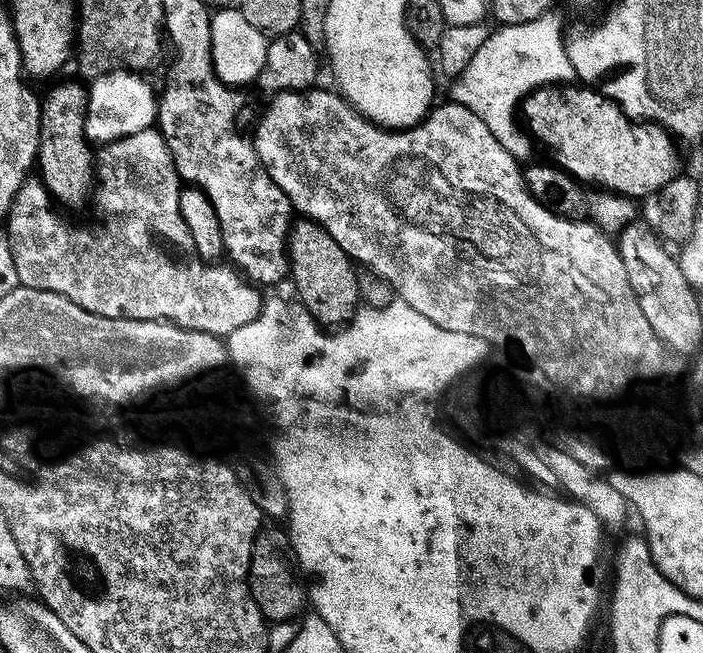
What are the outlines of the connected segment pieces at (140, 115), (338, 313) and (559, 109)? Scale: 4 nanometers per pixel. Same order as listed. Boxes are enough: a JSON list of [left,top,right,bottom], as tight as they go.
[[85,72,158,142],[288,218,361,330],[522,86,682,198]]

